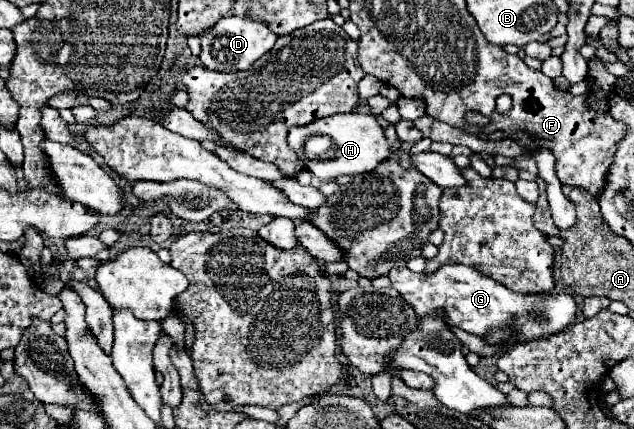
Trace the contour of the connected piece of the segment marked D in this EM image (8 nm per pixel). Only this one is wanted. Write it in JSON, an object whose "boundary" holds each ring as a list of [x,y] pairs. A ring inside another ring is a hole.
{"boundary":[[[233,16],[233,18],[221,20],[219,24],[215,24],[215,28],[205,32],[205,36],[201,36],[201,56],[199,58],[203,66],[207,66],[209,70],[239,72],[239,70],[247,70],[257,58],[269,52],[275,40],[277,40],[277,34],[273,34],[265,24],[249,20],[249,18]]]}

